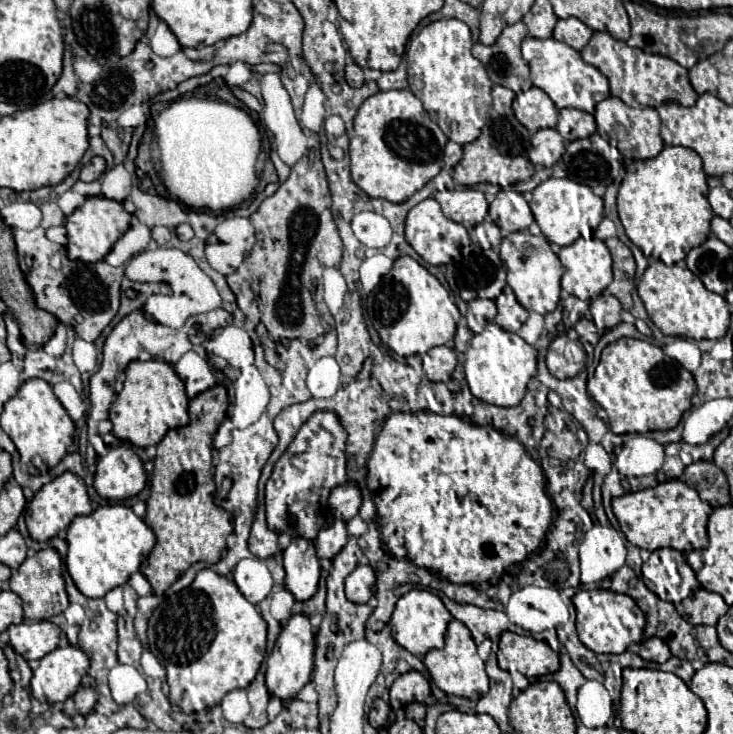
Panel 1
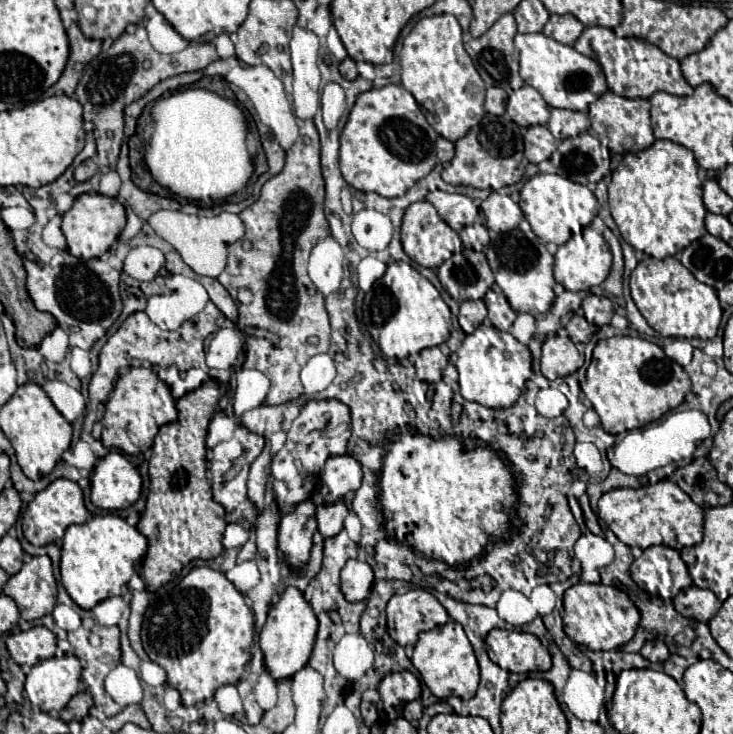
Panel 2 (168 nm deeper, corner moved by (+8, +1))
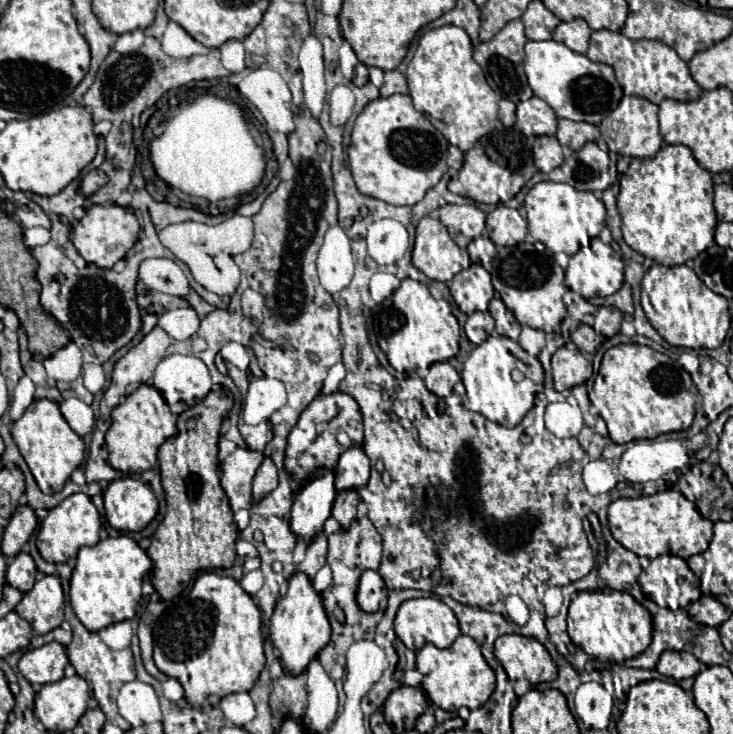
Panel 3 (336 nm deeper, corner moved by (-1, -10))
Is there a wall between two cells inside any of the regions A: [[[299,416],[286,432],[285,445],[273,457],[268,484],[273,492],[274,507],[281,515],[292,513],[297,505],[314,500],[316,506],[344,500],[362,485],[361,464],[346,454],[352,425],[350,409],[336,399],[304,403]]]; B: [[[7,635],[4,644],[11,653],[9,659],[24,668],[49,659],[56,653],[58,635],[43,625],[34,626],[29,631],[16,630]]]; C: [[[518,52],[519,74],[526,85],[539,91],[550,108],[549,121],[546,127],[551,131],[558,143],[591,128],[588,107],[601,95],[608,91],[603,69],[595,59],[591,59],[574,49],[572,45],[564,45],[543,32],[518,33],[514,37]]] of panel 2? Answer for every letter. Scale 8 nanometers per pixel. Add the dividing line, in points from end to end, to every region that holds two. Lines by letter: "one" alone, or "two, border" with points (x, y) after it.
A: two, border (345, 454), (330, 456), (326, 460), (320, 473), (320, 484), (313, 498)
B: one
C: two, border (550, 108), (557, 107), (587, 112)

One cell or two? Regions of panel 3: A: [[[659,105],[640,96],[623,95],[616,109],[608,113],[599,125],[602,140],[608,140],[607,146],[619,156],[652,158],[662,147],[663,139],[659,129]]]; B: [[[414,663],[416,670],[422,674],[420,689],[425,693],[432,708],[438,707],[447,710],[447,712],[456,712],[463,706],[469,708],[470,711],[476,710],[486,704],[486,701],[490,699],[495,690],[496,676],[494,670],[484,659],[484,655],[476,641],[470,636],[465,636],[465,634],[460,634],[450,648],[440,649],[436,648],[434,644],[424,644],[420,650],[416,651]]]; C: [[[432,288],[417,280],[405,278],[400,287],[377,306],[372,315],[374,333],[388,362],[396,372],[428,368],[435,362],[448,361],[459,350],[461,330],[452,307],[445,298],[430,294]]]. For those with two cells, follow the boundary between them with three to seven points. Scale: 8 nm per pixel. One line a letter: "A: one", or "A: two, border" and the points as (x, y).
A: one
B: one
C: one

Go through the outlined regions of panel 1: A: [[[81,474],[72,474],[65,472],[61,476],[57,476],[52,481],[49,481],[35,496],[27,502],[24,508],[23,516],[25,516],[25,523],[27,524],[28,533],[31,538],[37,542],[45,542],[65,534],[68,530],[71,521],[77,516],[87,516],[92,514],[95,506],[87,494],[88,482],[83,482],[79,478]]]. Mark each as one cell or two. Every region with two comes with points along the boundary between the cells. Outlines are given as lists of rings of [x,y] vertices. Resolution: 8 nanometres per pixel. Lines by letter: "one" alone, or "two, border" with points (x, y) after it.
A: one

